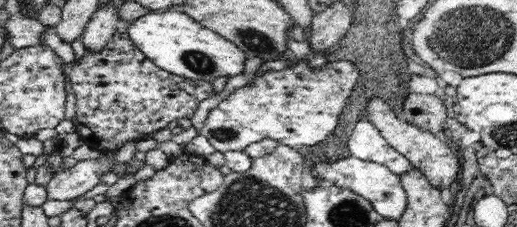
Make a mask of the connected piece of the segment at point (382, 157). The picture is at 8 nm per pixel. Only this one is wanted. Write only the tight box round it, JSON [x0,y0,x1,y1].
[347,119,412,177]

